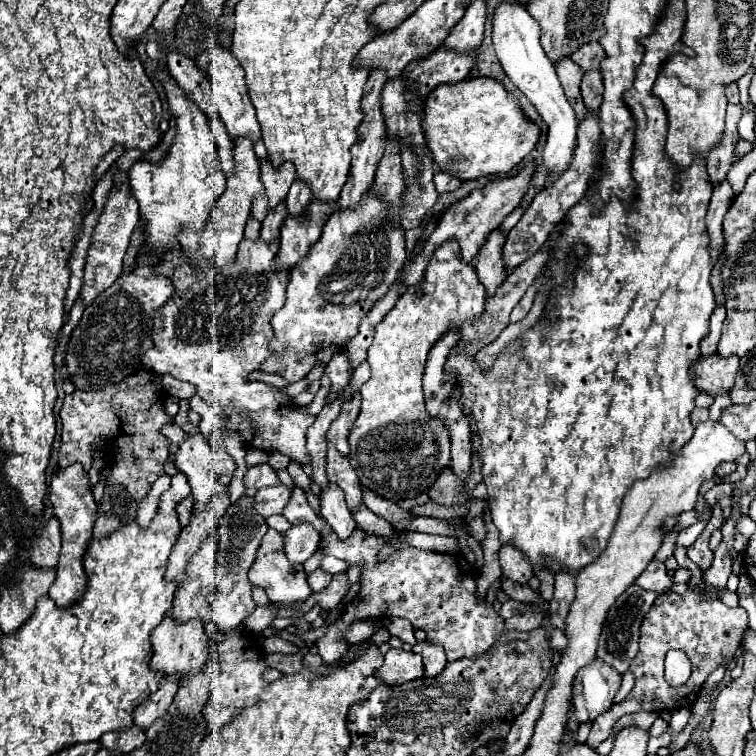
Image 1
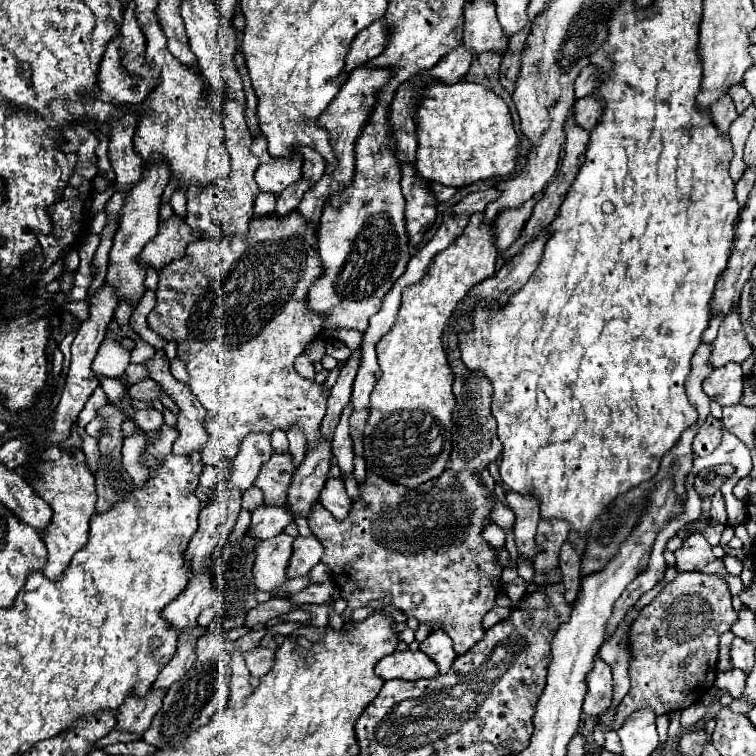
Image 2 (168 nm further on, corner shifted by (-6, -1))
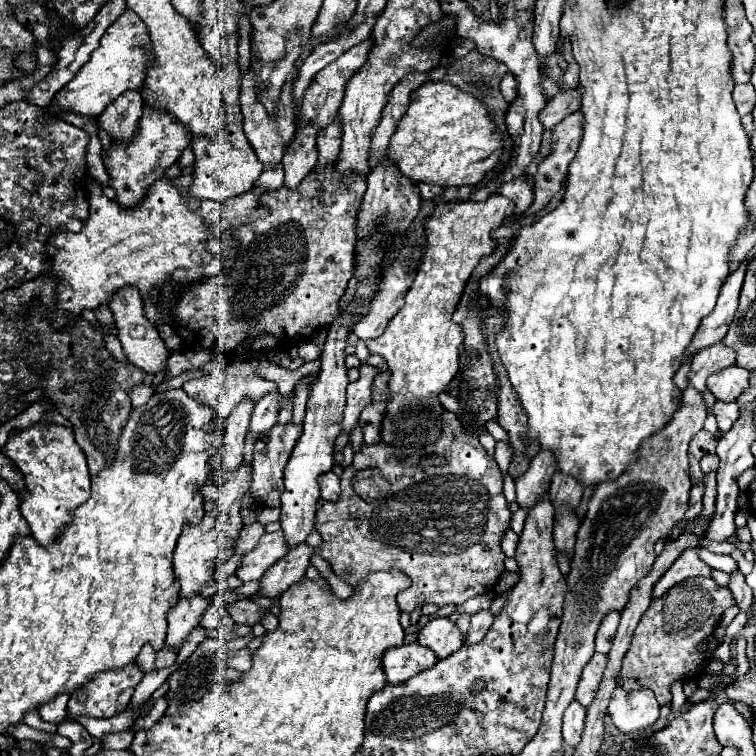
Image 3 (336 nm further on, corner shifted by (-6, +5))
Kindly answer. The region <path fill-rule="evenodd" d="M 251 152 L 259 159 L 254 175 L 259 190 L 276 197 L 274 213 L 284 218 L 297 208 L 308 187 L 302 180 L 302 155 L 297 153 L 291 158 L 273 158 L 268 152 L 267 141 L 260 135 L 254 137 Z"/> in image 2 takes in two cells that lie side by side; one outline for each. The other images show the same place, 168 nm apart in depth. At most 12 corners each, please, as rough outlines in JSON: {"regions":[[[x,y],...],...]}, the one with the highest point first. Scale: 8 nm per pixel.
{"regions":[[[254,137],[260,192],[280,197],[302,180],[301,153],[273,158],[267,141]],[[306,181],[283,190],[276,197],[274,213],[284,218],[300,204]]]}

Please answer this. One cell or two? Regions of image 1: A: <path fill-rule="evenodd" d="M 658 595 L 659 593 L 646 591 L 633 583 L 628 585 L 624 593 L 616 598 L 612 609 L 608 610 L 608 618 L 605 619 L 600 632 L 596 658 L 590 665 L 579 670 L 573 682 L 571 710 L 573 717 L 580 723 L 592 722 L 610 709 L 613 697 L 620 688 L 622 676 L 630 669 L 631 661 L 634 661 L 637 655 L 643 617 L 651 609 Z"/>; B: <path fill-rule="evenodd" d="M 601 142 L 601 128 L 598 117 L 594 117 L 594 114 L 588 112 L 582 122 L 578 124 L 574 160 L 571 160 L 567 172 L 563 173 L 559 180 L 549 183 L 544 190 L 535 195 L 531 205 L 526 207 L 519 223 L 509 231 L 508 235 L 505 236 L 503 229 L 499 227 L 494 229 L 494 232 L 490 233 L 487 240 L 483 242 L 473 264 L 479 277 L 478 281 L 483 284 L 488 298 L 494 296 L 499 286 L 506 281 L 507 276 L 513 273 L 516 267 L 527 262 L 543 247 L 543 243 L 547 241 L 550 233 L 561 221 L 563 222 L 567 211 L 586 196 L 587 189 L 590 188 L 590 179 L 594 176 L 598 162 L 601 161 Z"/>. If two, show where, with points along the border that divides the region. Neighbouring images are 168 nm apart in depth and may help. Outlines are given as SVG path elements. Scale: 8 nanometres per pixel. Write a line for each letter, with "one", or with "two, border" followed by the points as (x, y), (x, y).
A: two, border (596, 658), (602, 658), (621, 676)
B: two, border (506, 236), (502, 244), (501, 256), (505, 272), (508, 275)

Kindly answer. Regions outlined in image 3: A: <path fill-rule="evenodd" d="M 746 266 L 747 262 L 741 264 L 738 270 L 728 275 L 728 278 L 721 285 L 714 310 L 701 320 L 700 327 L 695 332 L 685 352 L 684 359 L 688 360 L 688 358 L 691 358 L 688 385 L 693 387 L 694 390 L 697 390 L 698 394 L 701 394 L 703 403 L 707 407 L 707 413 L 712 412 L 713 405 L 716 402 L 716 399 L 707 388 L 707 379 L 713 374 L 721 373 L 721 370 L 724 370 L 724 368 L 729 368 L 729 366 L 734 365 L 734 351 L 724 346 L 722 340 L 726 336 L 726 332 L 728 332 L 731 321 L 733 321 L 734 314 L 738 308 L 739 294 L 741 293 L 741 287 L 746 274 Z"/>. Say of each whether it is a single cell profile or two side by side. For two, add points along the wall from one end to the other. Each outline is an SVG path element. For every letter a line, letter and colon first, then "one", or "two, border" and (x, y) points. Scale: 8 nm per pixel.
A: two, border (721, 343), (713, 343), (690, 357)

